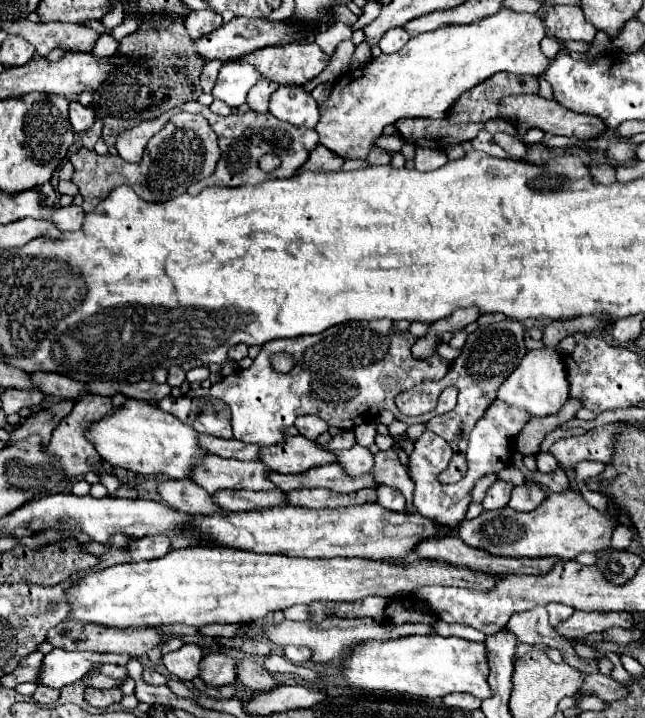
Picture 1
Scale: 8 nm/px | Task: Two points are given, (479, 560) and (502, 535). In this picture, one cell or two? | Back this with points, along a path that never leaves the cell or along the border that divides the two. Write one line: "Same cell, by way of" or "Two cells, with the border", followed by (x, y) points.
Two cells, with the border (457, 536), (467, 545), (485, 550), (494, 556), (518, 558), (558, 557), (559, 561)

